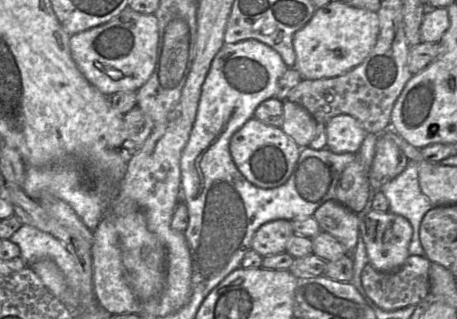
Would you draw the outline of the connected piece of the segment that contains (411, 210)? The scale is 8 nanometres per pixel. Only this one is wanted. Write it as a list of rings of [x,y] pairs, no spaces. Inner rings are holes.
[[[409,160],[405,170],[384,184],[379,191],[385,194],[389,203],[389,211],[405,217],[412,226],[413,234],[409,254],[425,256],[419,229],[423,217],[434,207],[434,204],[420,189],[419,162]]]

